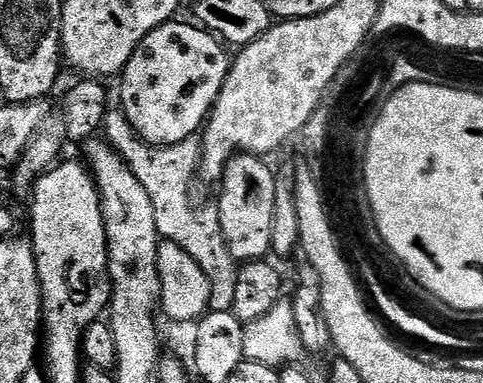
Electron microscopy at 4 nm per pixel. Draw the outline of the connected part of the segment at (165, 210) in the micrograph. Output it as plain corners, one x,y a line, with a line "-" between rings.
120,108
110,109
105,115
103,136
123,156
143,188
147,188
147,196
151,196
151,206
155,208
158,235
179,244
207,274
211,286
209,310
232,311
235,300
233,270
238,266
229,266
231,252
225,254
228,248
223,240
219,212
216,205
196,206
193,203
193,181
198,181
201,169
202,139
194,136
174,146
153,146
138,136

